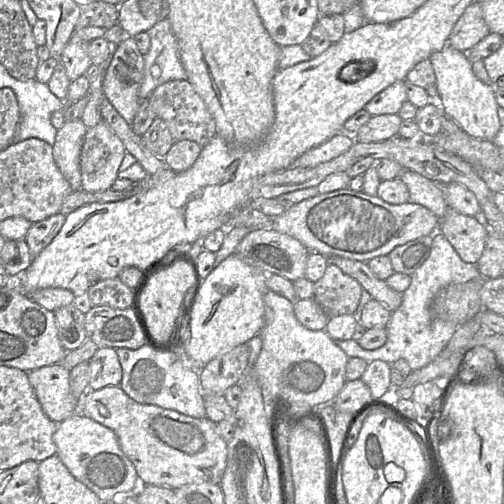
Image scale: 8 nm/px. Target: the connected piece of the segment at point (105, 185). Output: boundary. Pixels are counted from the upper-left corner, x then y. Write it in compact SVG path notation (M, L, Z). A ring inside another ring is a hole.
M105 121L87 128L80 154L82 190L95 193L110 189L125 153L124 144Z

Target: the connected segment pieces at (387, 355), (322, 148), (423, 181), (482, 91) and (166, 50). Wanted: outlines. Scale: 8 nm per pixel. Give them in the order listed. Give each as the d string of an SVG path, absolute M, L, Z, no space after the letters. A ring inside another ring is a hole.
M436 231L433 235L429 256L410 275L411 283L402 293L402 303L396 311L392 312L391 319L386 326L386 343L378 349L365 350L354 339L334 340L349 358L359 357L367 363L382 360L390 365L398 359L405 359L413 371L432 362L450 341L460 325L433 317L430 304L442 288L450 284L465 283L481 275L477 264L464 262L443 234Z
M342 131L324 143L313 147L299 156L288 168L315 167L343 154L351 148L355 139L342 134Z
M405 170L400 178L409 191L409 203L419 204L433 212L440 220L447 211L443 186L412 170Z
M445 45L440 51L429 57L435 73L435 87L442 102L444 112L449 114L459 125L460 129L469 136L493 141L500 130L498 105L495 97L494 84L481 82L472 71L472 62L466 52Z
M167 17L146 31L150 48L144 55L144 76L139 89L141 100L150 97L159 85L172 80L187 80L180 50Z

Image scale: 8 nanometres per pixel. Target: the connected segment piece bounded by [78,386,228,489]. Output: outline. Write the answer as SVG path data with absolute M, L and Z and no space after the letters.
M119 386L88 390L80 400L78 412L114 431L121 450L135 467L140 484L152 484L171 489L202 482L220 485L226 468L228 442L217 432L216 423L207 417L194 418L160 406L137 403Z

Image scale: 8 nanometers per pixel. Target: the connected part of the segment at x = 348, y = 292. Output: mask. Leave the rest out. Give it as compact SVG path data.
M329 263L322 278L314 283L314 299L329 318L354 314L362 294L361 284L341 268Z

